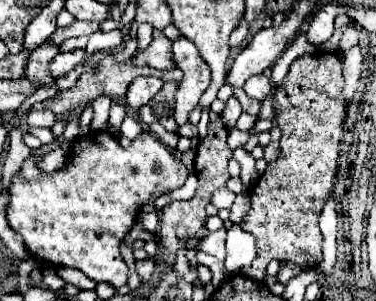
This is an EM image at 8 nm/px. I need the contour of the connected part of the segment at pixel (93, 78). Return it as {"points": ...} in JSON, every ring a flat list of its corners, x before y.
{"points":[[105,56,103,62,99,64,99,68,95,72,83,72,77,80,77,84,71,88,71,90,65,90,65,92,57,92,53,98,45,100,45,102,39,102,39,104,33,104,31,110,51,110,59,120,67,120,67,118,73,118,73,114,81,114,83,108,87,108,95,98,99,96,107,96,115,102,123,102,133,78,139,78,139,76,157,76,157,78,163,78,163,72,159,70,153,70,149,66,133,66,133,58,129,60,123,60,123,62,115,62,113,56]]}

